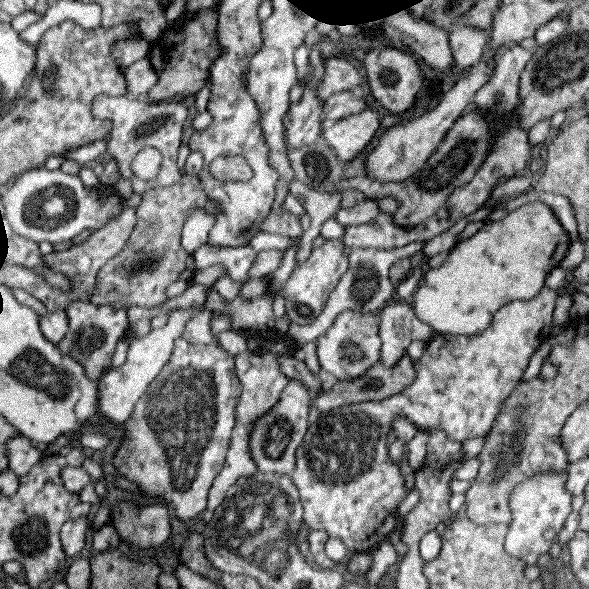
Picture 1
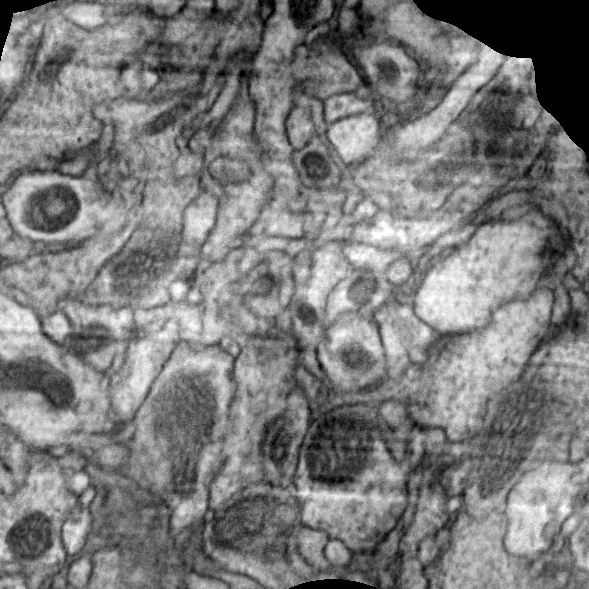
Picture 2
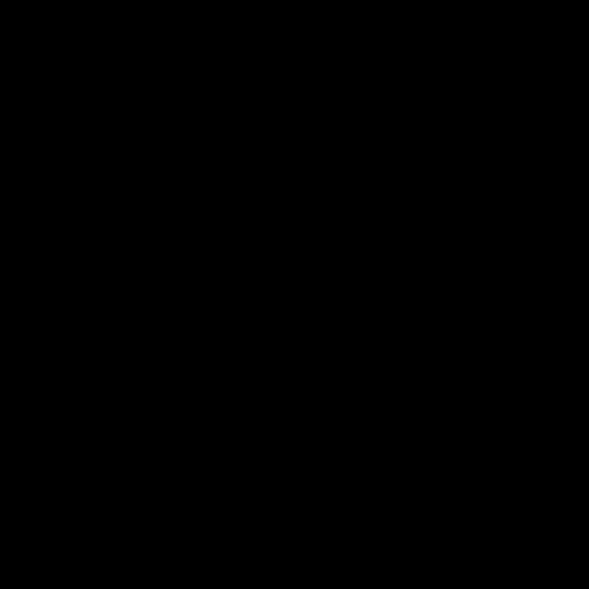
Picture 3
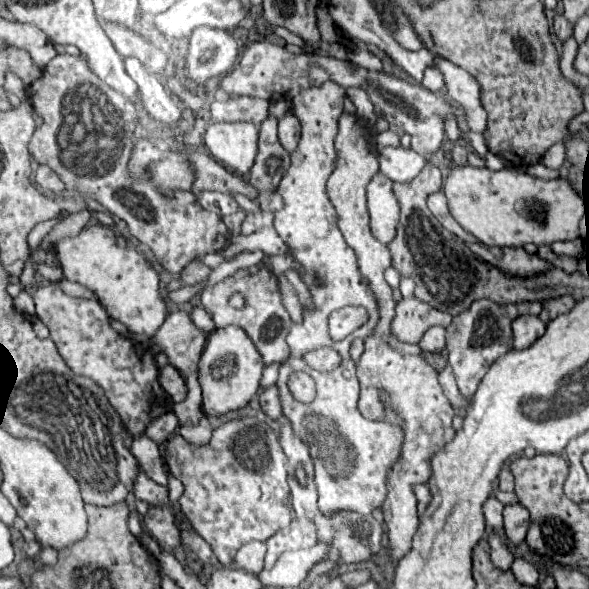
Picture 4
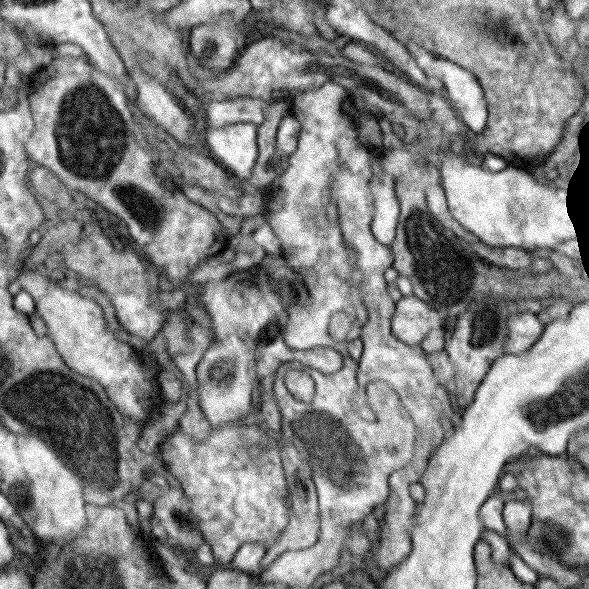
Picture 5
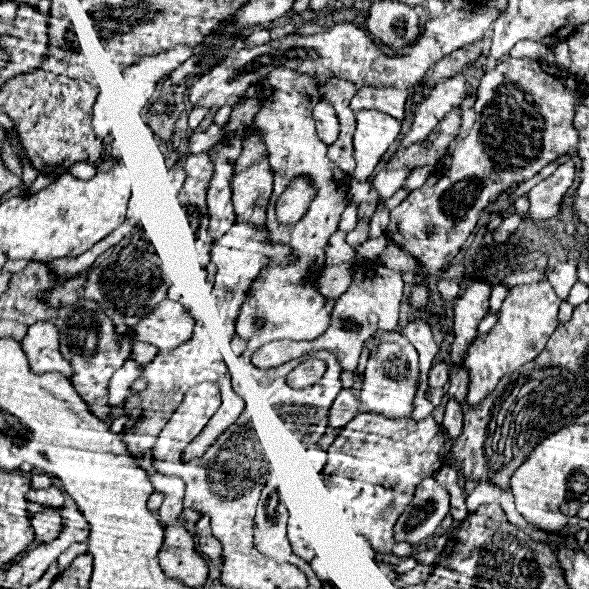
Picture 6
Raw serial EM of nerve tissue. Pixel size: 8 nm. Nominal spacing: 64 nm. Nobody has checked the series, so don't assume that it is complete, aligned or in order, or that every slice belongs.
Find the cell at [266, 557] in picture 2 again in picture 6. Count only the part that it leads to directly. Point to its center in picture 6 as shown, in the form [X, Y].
[210, 547]

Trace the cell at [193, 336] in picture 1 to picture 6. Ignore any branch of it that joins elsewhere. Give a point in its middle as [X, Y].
[170, 326]

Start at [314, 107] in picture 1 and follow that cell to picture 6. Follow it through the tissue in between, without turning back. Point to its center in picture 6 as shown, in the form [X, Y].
[328, 126]

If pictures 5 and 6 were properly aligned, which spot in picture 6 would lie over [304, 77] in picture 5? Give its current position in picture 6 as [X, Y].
[310, 63]

